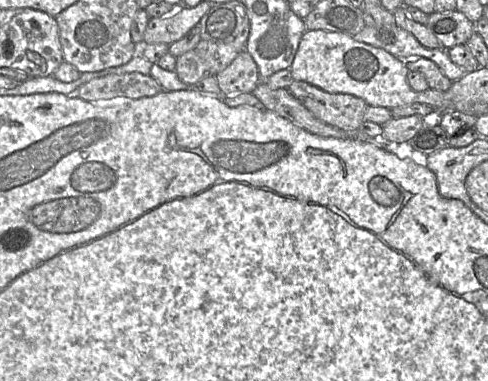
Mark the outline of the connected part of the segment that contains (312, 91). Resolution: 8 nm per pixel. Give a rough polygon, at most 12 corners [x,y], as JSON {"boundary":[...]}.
{"boundary":[[293,80],[288,90],[317,119],[358,132],[369,106]]}

